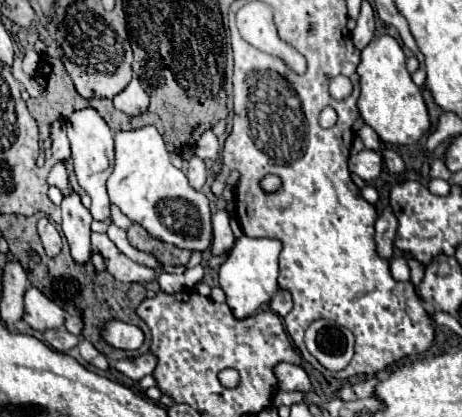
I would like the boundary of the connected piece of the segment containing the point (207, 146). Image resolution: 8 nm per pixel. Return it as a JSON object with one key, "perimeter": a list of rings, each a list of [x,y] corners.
{"perimeter":[[[211,129],[203,131],[201,139],[197,141],[195,155],[201,157],[201,159],[215,159],[215,161],[219,161],[219,141],[217,141],[217,137],[215,137],[215,133]]]}

